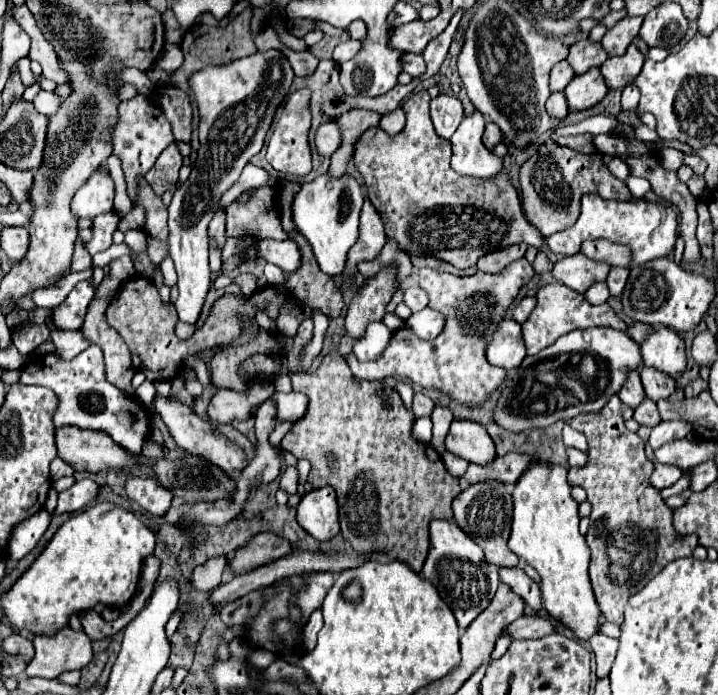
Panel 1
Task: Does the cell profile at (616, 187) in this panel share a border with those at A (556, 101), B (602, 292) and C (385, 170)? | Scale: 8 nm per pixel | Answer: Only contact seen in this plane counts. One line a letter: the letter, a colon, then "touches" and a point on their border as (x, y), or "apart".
A: apart
B: apart
C: touches (531, 221)

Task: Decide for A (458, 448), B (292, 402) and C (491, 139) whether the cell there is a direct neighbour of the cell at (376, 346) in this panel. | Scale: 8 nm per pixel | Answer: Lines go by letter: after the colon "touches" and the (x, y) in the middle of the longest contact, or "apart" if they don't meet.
A: apart
B: apart
C: apart

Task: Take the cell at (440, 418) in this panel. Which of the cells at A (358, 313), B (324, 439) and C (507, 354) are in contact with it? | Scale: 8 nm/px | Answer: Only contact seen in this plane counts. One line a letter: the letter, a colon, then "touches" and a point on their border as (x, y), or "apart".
A: apart
B: touches (435, 448)
C: apart

